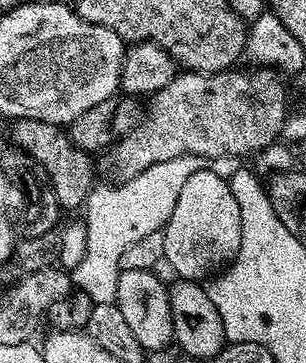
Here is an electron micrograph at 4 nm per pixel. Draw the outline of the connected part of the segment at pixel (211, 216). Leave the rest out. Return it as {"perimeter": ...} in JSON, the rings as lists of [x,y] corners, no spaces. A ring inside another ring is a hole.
{"perimeter":[[[198,168],[179,191],[169,222],[163,227],[164,233],[165,257],[178,276],[201,279],[204,273],[212,274],[228,266],[241,249],[243,239],[241,208],[232,184],[209,169]]]}

